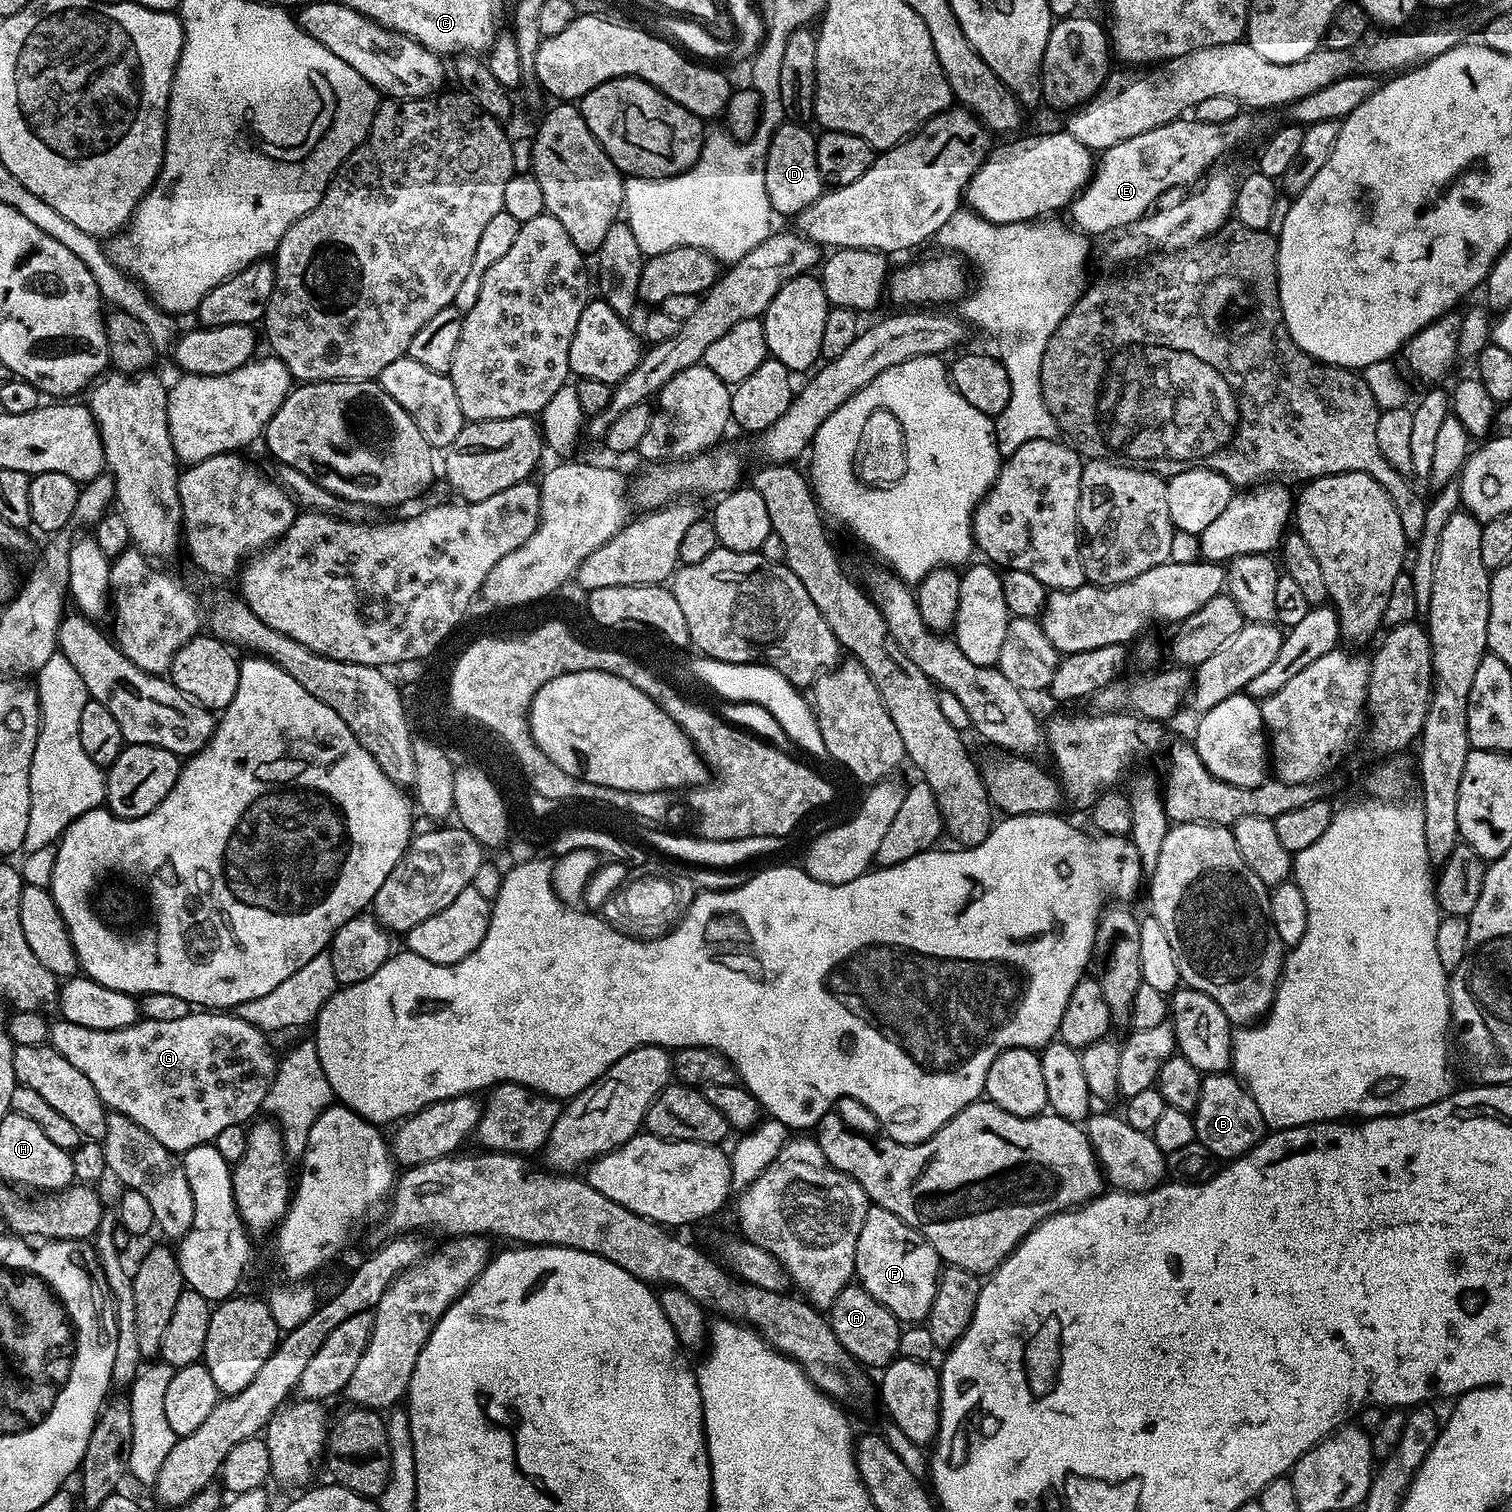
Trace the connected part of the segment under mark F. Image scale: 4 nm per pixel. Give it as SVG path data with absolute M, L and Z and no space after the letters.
M869 1207L856 1243L855 1279L905 1325L927 1321L940 1281L942 1261L930 1242L885 1208Z

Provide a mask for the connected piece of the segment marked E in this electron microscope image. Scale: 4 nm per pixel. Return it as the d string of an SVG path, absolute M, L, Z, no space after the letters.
M1247 115L1235 116L1225 124L1201 124L1192 118L1181 118L1154 130L1146 130L1146 134L1126 138L1126 142L1118 142L1118 146L1110 146L1102 158L1095 161L1092 179L1072 201L1071 223L1095 238L1106 235L1111 228L1124 230L1143 220L1150 210L1157 207L1156 200L1165 199L1164 192L1195 185L1220 162L1215 160L1222 159L1231 148L1251 138L1252 120Z

